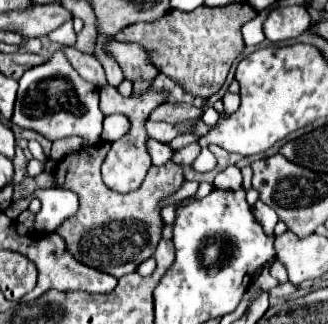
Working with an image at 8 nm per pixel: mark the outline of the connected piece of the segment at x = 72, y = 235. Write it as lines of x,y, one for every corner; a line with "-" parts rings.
99,142
95,146
87,146
73,154
67,154
63,160
57,162
53,172
55,188
75,192
79,196
79,210
55,232
65,240
65,250
75,260
89,268
121,278
129,272
135,272
135,268
143,260
153,256
155,244
159,244
163,230
157,204
165,196
179,190
185,178
183,170
177,164
167,162
165,166
153,166
137,190
129,194
119,194
107,188
101,180
101,164
109,152
109,146
109,142

